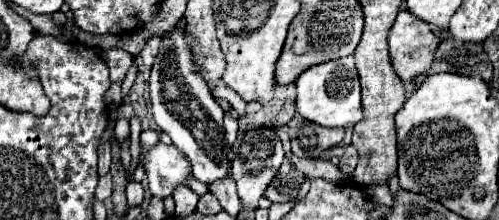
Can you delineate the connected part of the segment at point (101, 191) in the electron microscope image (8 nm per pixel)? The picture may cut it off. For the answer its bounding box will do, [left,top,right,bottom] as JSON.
[95,173,111,201]

